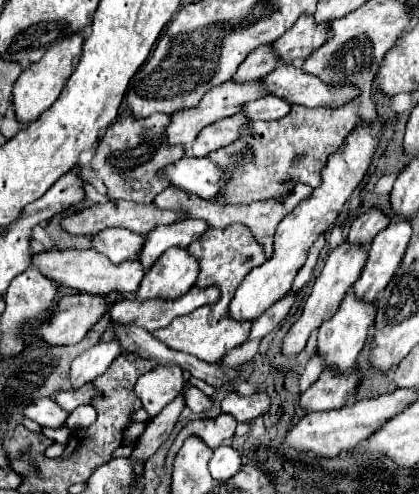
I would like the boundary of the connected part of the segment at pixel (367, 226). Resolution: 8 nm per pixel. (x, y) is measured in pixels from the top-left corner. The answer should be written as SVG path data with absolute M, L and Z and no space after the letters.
M370 207L364 215L358 215L358 219L352 223L348 237L352 243L370 245L372 239L376 237L376 233L380 229L386 229L388 223L390 223L390 219L378 207Z

